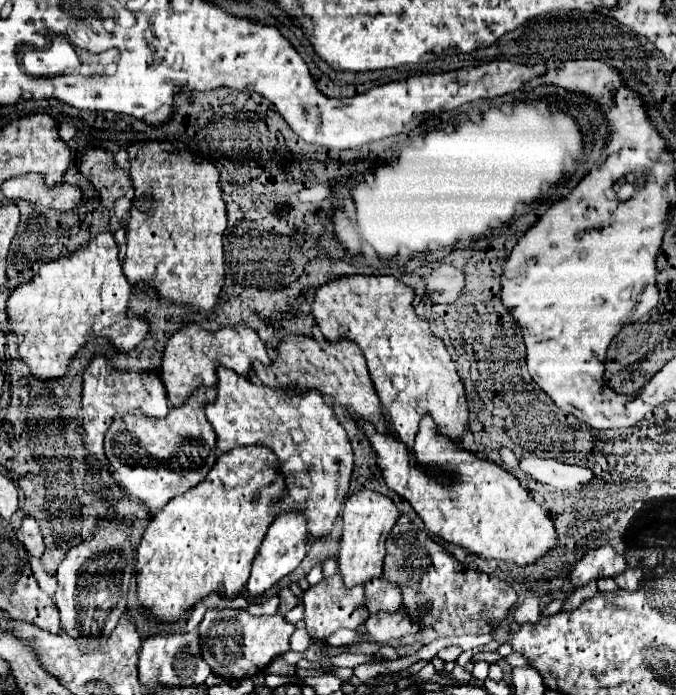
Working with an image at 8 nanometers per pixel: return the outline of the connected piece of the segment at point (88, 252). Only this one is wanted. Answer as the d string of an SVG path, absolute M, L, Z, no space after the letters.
M102 232L96 238L92 238L76 254L44 264L40 268L40 272L34 276L34 280L16 286L8 298L6 312L8 312L8 324L10 324L12 332L18 336L18 356L28 364L30 374L38 382L62 380L70 368L72 358L96 334L106 338L120 352L134 350L136 344L142 342L142 338L146 336L148 324L142 318L126 316L126 308L128 308L128 300L132 296L132 290L134 290L134 286L130 282L126 282L126 276L118 262L118 244L116 244L114 236L108 232Z

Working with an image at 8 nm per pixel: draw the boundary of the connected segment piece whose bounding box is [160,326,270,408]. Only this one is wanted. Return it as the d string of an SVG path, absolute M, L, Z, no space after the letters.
M184 326L180 332L176 332L164 350L164 362L162 362L162 382L168 390L168 402L172 408L182 406L194 390L198 388L216 388L218 376L216 368L232 368L236 374L250 378L252 364L260 360L262 364L270 364L268 352L264 342L258 338L256 330L240 326L240 328L224 328L218 332L206 332L200 330L200 326Z

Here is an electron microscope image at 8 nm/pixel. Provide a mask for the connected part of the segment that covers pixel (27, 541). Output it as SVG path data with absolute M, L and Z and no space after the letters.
M24 518L22 520L22 544L28 548L28 552L36 558L42 556L44 552L44 542L42 542L42 534L40 534L40 528L38 528L38 522L34 518Z

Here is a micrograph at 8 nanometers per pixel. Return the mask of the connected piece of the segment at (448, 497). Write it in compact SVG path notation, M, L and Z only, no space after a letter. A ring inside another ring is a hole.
M424 418L416 434L416 466L410 466L410 452L400 440L396 440L394 434L376 434L374 426L364 422L358 424L364 428L364 434L376 450L378 466L388 488L412 504L434 538L442 538L470 550L482 560L502 560L516 566L530 566L558 546L558 534L550 516L540 504L536 504L520 480L502 466L456 446L450 438L436 434L432 418ZM428 468L452 474L452 482L436 482L428 474Z

